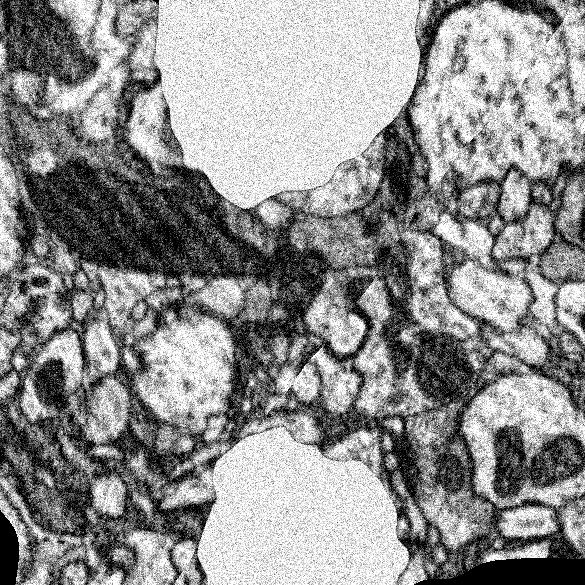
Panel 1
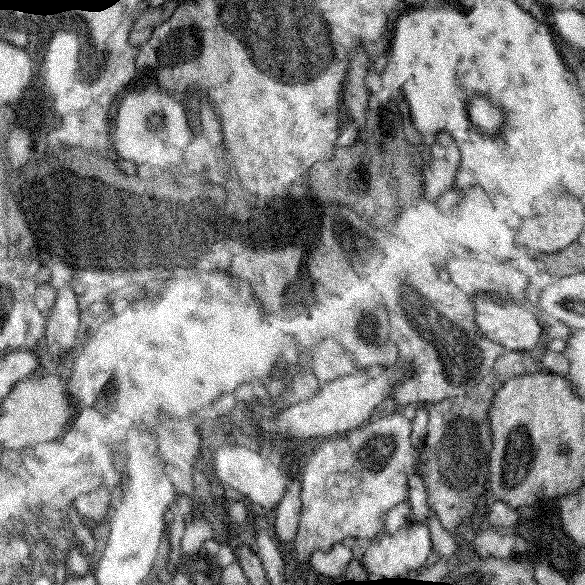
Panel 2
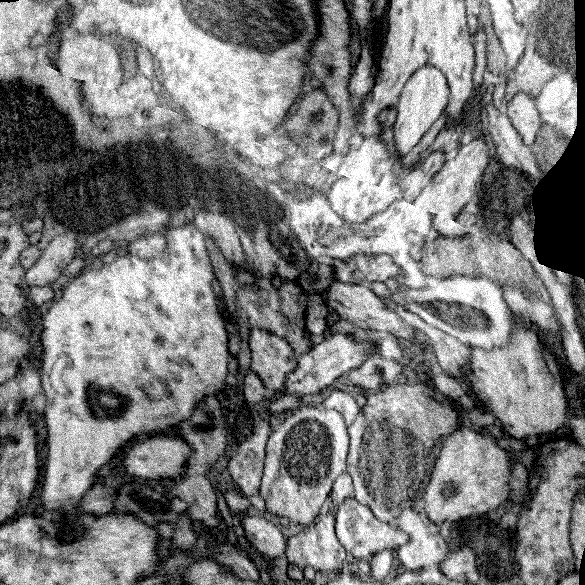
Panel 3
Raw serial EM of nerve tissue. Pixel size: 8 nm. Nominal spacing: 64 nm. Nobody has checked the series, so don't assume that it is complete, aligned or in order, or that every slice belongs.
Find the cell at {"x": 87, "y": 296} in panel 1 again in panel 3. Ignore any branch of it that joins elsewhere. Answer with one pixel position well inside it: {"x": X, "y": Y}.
{"x": 30, "y": 256}

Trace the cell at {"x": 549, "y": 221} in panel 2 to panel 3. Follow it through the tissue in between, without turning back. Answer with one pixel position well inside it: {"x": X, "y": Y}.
{"x": 448, "y": 192}

